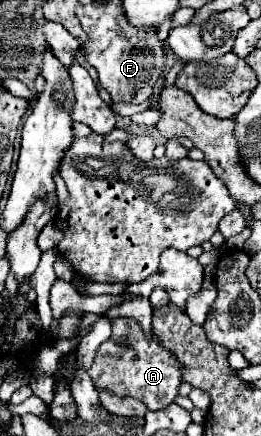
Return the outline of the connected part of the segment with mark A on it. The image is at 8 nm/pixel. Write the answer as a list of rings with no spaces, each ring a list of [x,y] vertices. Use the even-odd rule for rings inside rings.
[[[117,317],[113,319],[113,335],[109,341],[105,341],[97,355],[95,363],[89,369],[89,375],[99,389],[109,389],[117,395],[135,397],[139,401],[145,401],[149,411],[159,411],[173,403],[173,399],[179,393],[181,385],[181,363],[159,345],[159,341],[151,335],[145,337],[143,329],[135,319],[129,317]],[[117,337],[127,337],[129,347],[121,347],[115,343]]]

